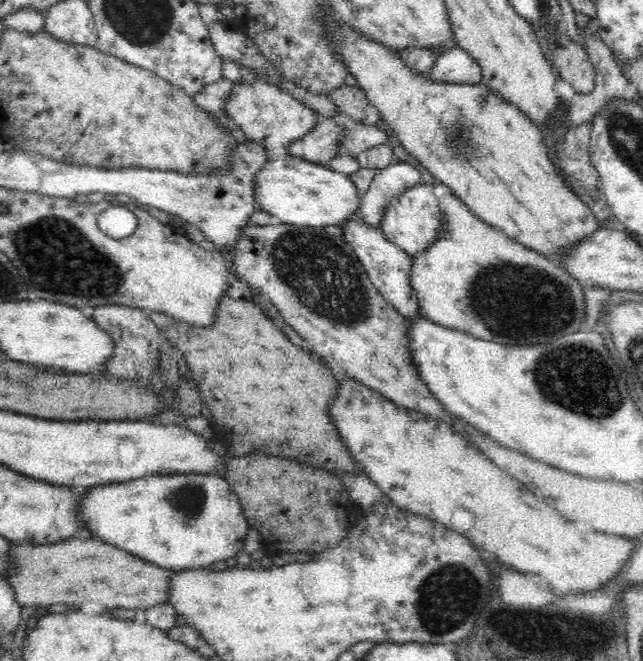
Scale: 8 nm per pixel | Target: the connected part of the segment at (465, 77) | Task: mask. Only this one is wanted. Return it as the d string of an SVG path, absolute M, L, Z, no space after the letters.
M452 46L442 52L431 70L435 82L478 84L483 79L480 65L463 48Z

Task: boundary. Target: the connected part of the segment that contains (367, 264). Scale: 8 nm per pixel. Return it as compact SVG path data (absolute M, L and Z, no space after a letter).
M358 210L341 227L343 238L352 246L359 262L364 266L365 272L371 279L372 285L381 292L383 298L389 304L392 304L398 310L398 313L406 319L424 319L420 302L416 297L416 293L414 293L414 287L409 282L411 280L411 273L413 272L412 258L404 250L395 246L394 243L389 242L380 228L364 224L359 217Z

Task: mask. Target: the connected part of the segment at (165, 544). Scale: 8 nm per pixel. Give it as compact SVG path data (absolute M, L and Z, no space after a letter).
M160 474L126 482L96 484L80 493L80 515L89 535L118 546L132 555L165 569L206 568L218 560L230 560L243 552L248 520L230 483L218 474Z

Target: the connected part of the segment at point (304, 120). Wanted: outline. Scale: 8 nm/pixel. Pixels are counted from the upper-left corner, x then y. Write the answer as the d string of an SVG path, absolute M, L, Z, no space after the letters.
M258 78L252 84L236 82L225 100L224 108L229 128L240 128L247 138L261 144L270 154L285 151L319 122L316 112L303 102L272 82L258 81Z

